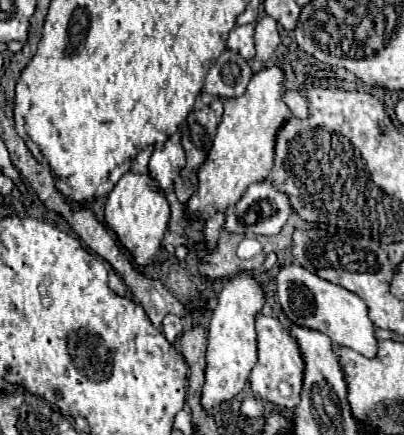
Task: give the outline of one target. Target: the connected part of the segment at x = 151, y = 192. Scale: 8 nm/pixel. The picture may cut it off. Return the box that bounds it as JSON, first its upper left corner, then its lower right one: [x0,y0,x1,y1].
[105,171,169,265]

